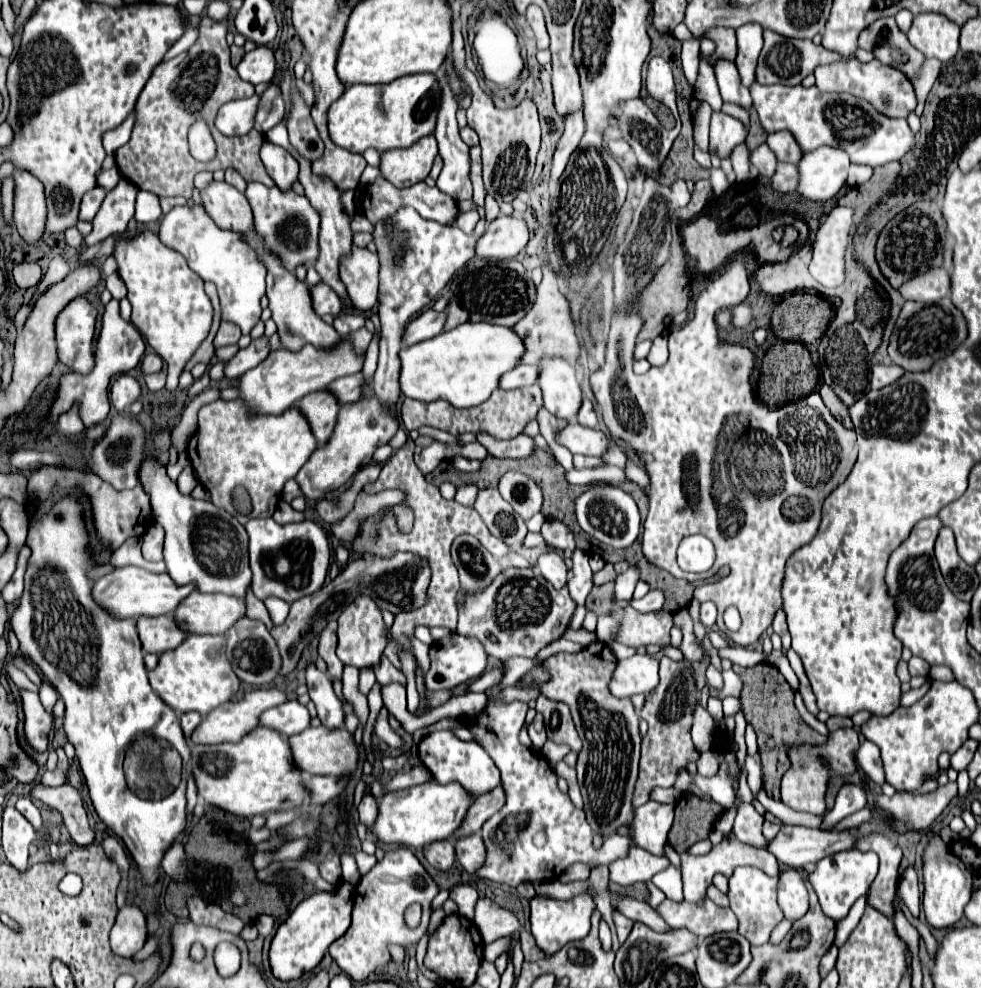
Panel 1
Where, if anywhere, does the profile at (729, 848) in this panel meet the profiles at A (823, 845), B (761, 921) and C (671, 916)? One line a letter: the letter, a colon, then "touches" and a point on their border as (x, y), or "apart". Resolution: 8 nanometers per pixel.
A: touches (773, 855)
B: touches (753, 866)
C: touches (694, 901)

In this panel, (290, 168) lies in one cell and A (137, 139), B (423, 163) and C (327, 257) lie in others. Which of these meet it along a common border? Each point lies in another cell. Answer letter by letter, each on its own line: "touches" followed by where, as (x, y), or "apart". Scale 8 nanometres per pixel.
A: touches (266, 170)
B: apart
C: touches (288, 151)

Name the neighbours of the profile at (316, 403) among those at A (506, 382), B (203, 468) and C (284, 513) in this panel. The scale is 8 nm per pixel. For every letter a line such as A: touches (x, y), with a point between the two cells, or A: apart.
A: apart
B: touches (307, 424)
C: apart

